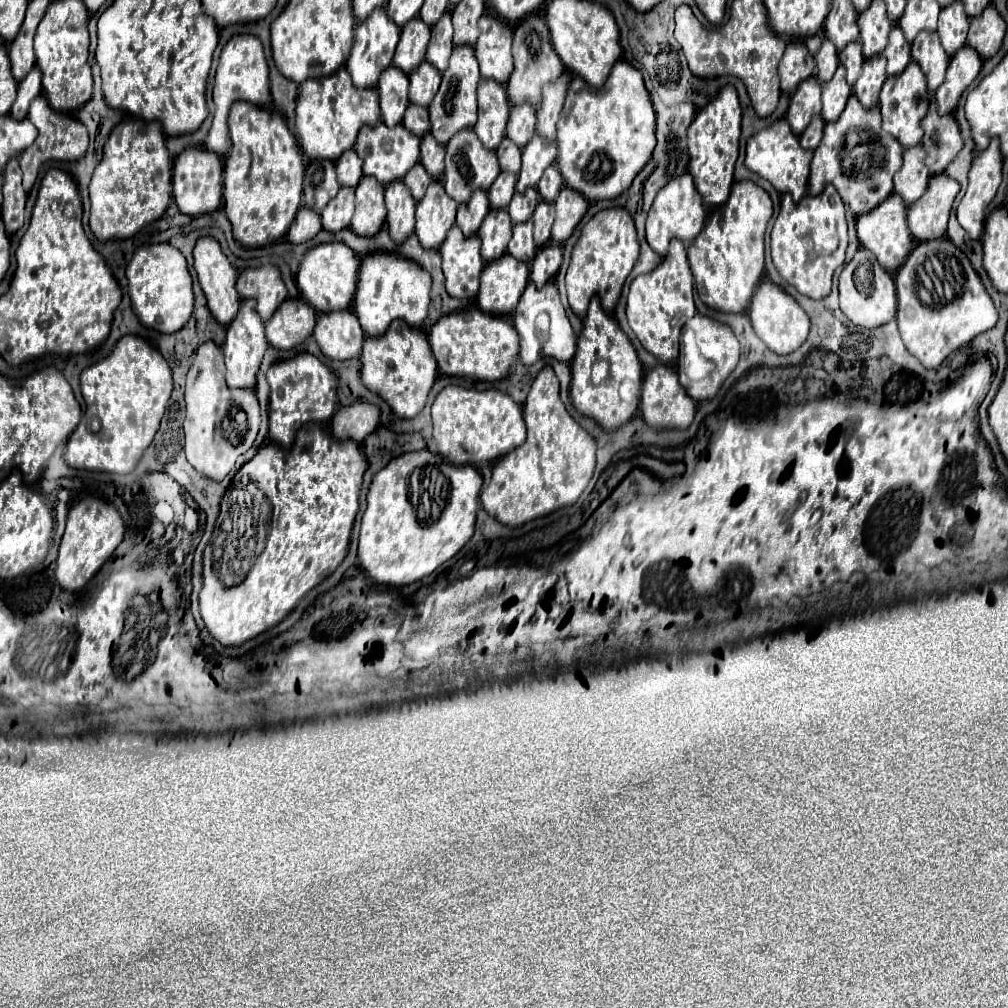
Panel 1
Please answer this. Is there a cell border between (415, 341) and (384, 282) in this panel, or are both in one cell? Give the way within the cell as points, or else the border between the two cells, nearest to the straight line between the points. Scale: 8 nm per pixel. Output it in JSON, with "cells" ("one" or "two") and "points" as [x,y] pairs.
{"cells":"two","points":[[366,337],[382,336],[389,329],[393,320],[398,319],[404,319],[409,326],[421,329]]}

